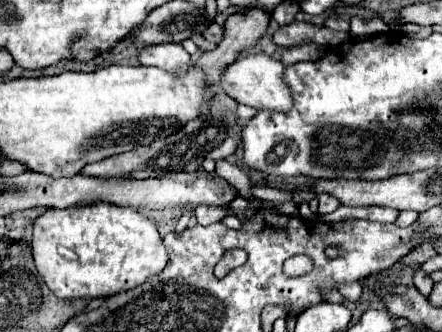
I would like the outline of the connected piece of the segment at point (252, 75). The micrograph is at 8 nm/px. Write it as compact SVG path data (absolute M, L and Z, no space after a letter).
M248 54L248 56L238 56L236 62L232 62L230 66L224 68L220 86L222 90L234 98L238 104L246 104L246 106L254 106L256 110L290 110L292 108L292 96L288 92L288 86L282 80L284 74L284 64L264 56L264 54Z

